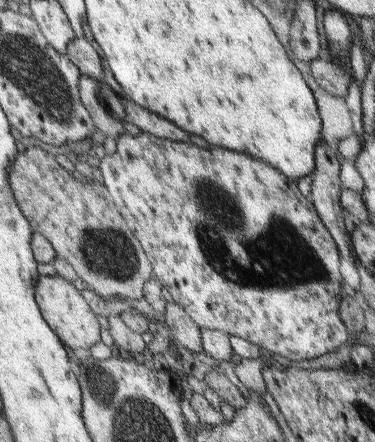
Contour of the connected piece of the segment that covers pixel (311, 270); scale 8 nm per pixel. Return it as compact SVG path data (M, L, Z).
M139 132L131 136L123 133L117 140L116 151L105 155L99 170L104 184L109 189L112 199L118 206L123 218L131 225L143 245L148 259L152 262L154 276L166 288L172 300L180 304L202 329L226 332L232 336L240 336L265 350L289 360L319 360L319 356L327 356L327 352L339 352L343 344L349 344L351 336L340 316L343 290L343 256L337 250L337 244L329 231L323 226L312 200L307 200L299 190L297 181L291 180L277 167L264 160L229 152L223 148L203 149L190 142L172 141L151 133Z

